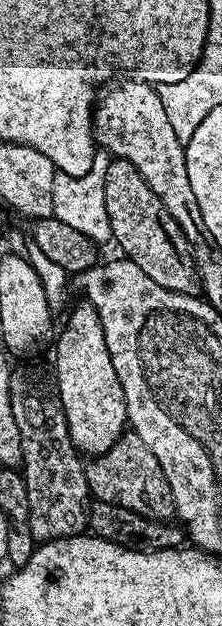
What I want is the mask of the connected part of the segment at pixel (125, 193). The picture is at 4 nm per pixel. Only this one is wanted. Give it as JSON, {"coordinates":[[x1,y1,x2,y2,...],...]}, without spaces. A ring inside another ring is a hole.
{"coordinates":[[115,157,108,163,107,174,104,176,104,203,107,207,108,219,111,220,113,244,123,249,125,256,152,283,160,283,168,291,183,293,189,297,199,296,202,280,196,271,196,263,192,259,192,251,184,231,168,215,164,203,156,199,152,187,144,183,144,175,132,167,124,159]]}

